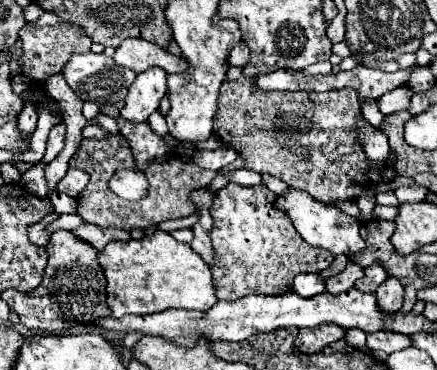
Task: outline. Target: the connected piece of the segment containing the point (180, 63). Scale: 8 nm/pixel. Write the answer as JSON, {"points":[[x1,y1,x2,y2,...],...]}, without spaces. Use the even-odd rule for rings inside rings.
{"points":[[130,38,124,40,120,44,120,48,116,48,114,52,114,60,120,66,126,66,130,70,134,70,136,74,158,66,162,68,166,74,180,74,186,72,188,62,182,56,174,56,164,48,158,48,150,42,138,40,138,38]]}

